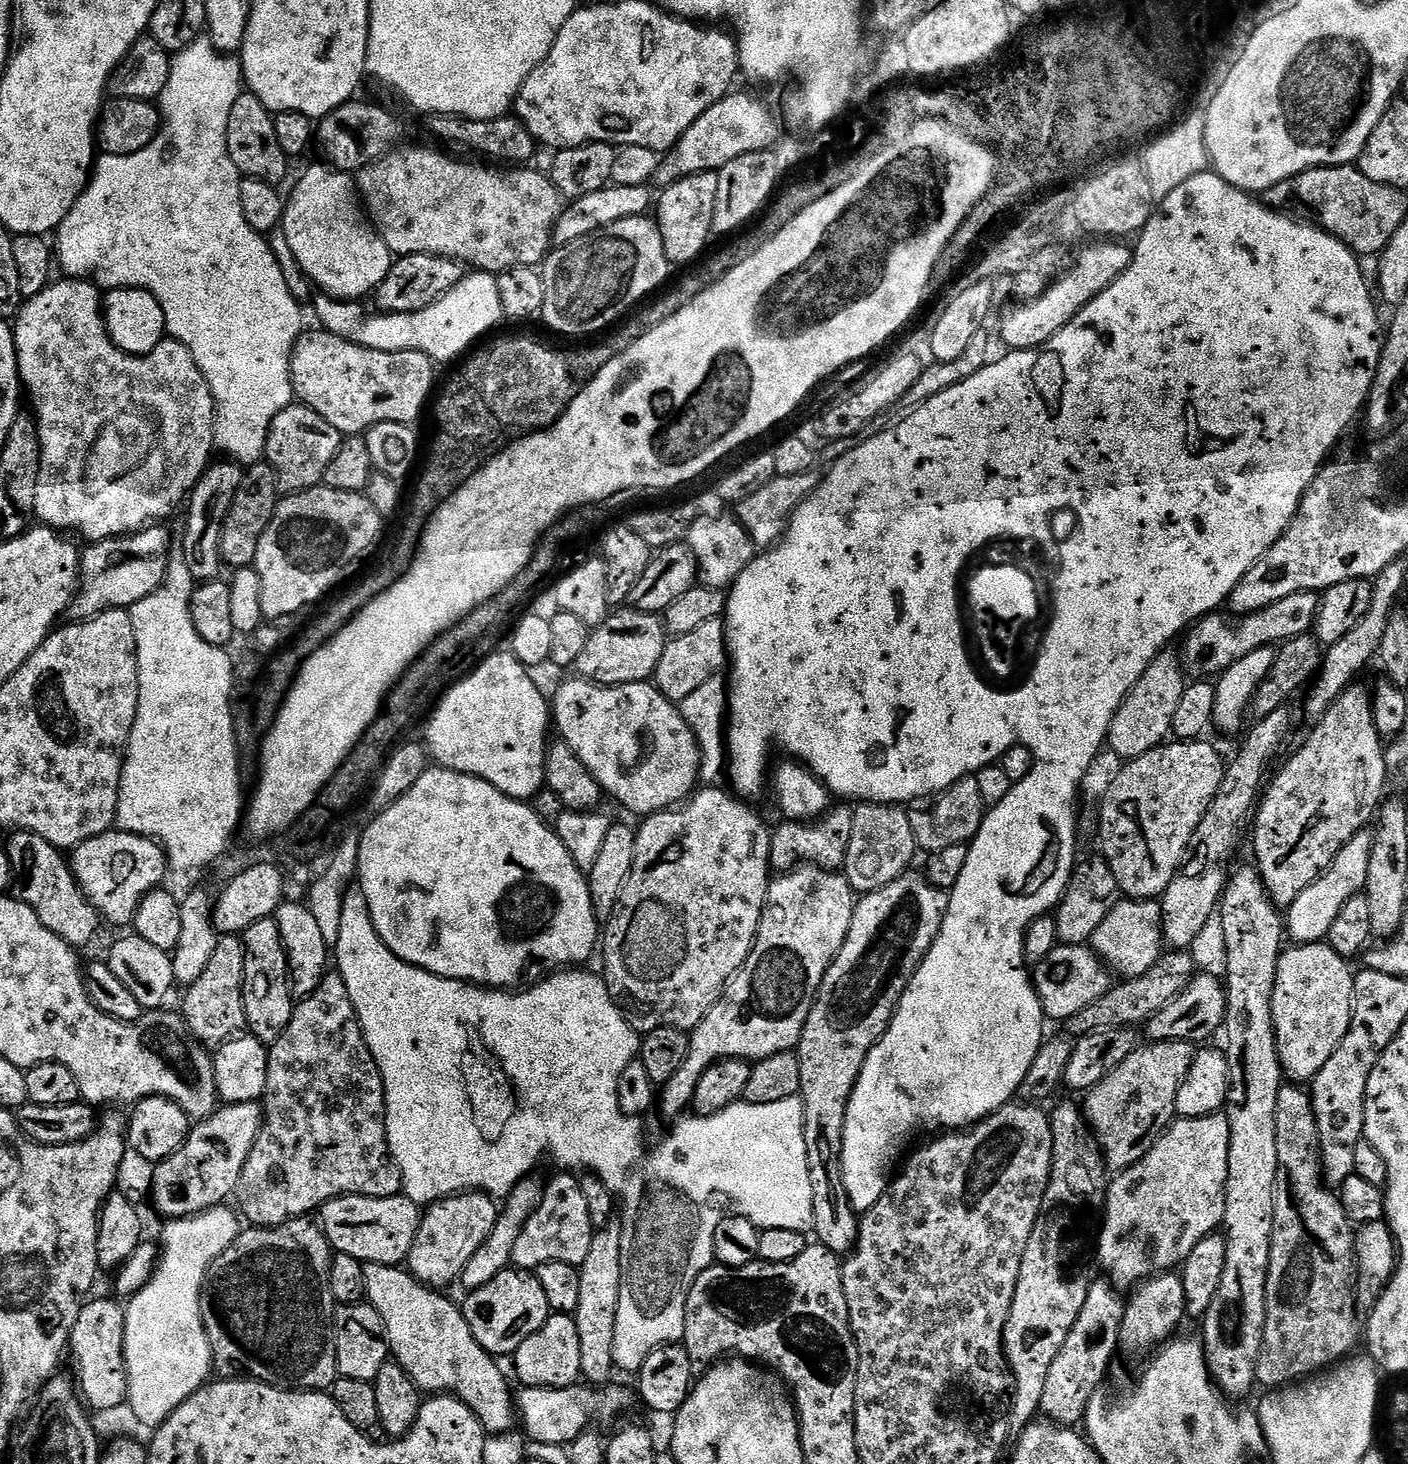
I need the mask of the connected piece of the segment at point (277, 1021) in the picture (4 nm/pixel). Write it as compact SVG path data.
M275 919L254 922L242 934L244 941L244 1013L247 1031L265 1046L271 1046L286 1030L292 1017L294 997L288 974L288 959L282 946L282 934Z

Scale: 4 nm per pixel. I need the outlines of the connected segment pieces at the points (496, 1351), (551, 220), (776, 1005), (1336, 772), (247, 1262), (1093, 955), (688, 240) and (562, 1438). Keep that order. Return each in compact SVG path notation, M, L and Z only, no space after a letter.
M509 1266L502 1274L498 1274L492 1281L486 1282L486 1286L478 1286L467 1293L468 1297L462 1300L462 1311L466 1322L470 1322L470 1330L474 1330L474 1338L477 1342L497 1358L511 1357L538 1330L548 1321L550 1309L546 1302L546 1293L542 1290L542 1282L531 1271L517 1270Z
M397 147L381 160L367 164L355 177L366 215L391 252L397 257L410 254L445 256L493 274L514 266L535 268L543 265L553 247L552 231L556 229L556 220L562 211L561 194L545 173L543 176L528 168L532 166L512 166L507 169L509 172L499 172L496 169L499 167L455 160L436 148L404 147Z
M811 862L798 864L791 872L777 875L769 883L768 897L764 903L764 913L754 946L744 965L729 980L720 1001L712 1007L710 1014L706 1014L706 1018L702 1018L699 1026L692 1029L686 1060L682 1062L682 1066L678 1066L674 1078L662 1085L658 1096L658 1112L660 1108L662 1115L672 1116L671 1118L687 1113L694 1098L694 1090L698 1086L698 1078L702 1078L702 1074L706 1074L706 1070L714 1062L726 1058L755 1062L770 1058L770 1054L793 1051L799 1045L806 1018L822 986L822 978L826 978L826 970L830 970L838 950L842 950L842 942L846 942L856 902L857 897L843 874L820 868Z
M1363 682L1350 685L1315 724L1316 729L1309 734L1308 741L1285 762L1280 773L1277 771L1271 777L1250 828L1252 852L1256 855L1254 866L1260 872L1272 903L1281 910L1287 910L1294 898L1298 898L1306 886L1313 884L1323 869L1331 866L1332 859L1340 853L1342 846L1346 846L1346 842L1350 842L1350 838L1358 835L1368 823L1373 823L1385 799L1384 783L1390 775L1386 744L1374 724L1369 685Z
M297 1218L287 1220L284 1224L273 1228L249 1227L247 1230L241 1231L235 1242L208 1267L208 1273L204 1275L204 1285L200 1287L200 1313L202 1314L202 1326L206 1330L212 1351L212 1367L221 1377L251 1378L261 1380L264 1384L274 1384L293 1390L328 1390L336 1383L338 1373L332 1319L338 1303L331 1294L329 1280L334 1253L327 1236L324 1235L323 1227L315 1219L313 1220L312 1218Z
M1057 944L1046 959L1035 964L1031 973L1032 984L1049 1021L1067 1022L1074 1018L1074 1014L1086 1010L1086 1006L1094 1006L1094 1002L1098 1002L1102 994L1109 992L1114 983L1114 976L1108 965L1088 944Z
M703 172L690 178L667 185L659 193L654 204L654 219L662 234L662 246L666 250L669 265L688 264L700 255L705 255L704 247L714 236L714 202L718 202L718 172Z
M573 1386L570 1388L526 1388L521 1387L515 1397L518 1420L528 1431L528 1440L532 1442L550 1442L551 1444L572 1443L583 1432L589 1431L592 1419L612 1420L619 1412L624 1412L632 1404L632 1396L624 1388L613 1386Z

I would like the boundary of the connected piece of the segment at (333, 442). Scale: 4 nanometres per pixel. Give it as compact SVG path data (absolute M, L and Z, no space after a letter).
M293 402L274 418L268 431L266 442L266 463L274 470L276 483L285 493L306 492L317 487L326 474L334 454L338 454L342 443L342 434L326 422L313 408L305 408L299 402Z

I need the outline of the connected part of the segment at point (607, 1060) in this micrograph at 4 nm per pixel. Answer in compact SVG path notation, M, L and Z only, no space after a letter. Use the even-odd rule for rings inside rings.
M349 890L344 895L342 902L342 926L338 929L338 942L334 945L334 968L340 973L342 982L346 982L346 990L350 990L350 1002L354 1002L354 1010L356 1017L360 1023L360 1029L364 1035L366 1046L370 1050L370 1054L376 1060L378 1070L382 1074L382 1082L384 1083L384 1097L386 1098L386 1134L388 1135L388 1145L390 1146L390 1154L394 1158L394 1162L398 1166L398 1170L402 1170L402 1182L404 1183L402 1192L403 1195L409 1196L414 1203L421 1206L427 1206L434 1203L436 1200L444 1200L447 1196L455 1196L457 1192L487 1192L493 1198L507 1198L514 1190L514 1186L518 1186L518 1182L523 1180L525 1176L531 1176L537 1170L536 1167L540 1164L540 1159L543 1156L553 1156L558 1163L561 1164L561 1169L576 1170L572 1168L584 1168L589 1173L595 1174L602 1183L608 1187L609 1192L618 1194L618 1223L620 1225L620 1233L622 1234L622 1290L620 1291L620 1301L618 1302L618 1318L614 1326L614 1362L617 1369L622 1373L632 1372L631 1374L639 1373L642 1362L646 1362L646 1358L658 1346L669 1343L670 1338L680 1338L684 1335L684 1327L686 1326L686 1298L690 1298L690 1290L694 1286L694 1282L698 1278L698 1274L702 1274L707 1268L711 1268L714 1263L712 1255L712 1230L714 1227L713 1221L708 1220L684 1220L684 1212L680 1208L675 1208L676 1200L672 1197L672 1192L676 1196L684 1195L692 1204L697 1204L700 1208L708 1208L715 1202L716 1196L720 1196L716 1200L716 1204L720 1208L725 1208L725 1213L733 1216L747 1216L750 1222L754 1222L756 1227L763 1230L765 1228L789 1228L790 1230L798 1230L799 1232L807 1233L812 1228L812 1211L814 1210L814 1202L812 1201L812 1187L810 1186L810 1170L806 1162L806 1138L804 1137L804 1104L800 1101L799 1096L794 1098L786 1098L783 1102L766 1102L766 1106L758 1106L757 1104L746 1104L737 1102L723 1108L721 1112L716 1112L712 1116L702 1116L699 1114L688 1114L683 1118L677 1119L676 1124L672 1128L672 1133L657 1146L653 1152L644 1153L644 1123L643 1119L635 1116L627 1116L622 1114L622 1106L618 1106L618 1078L622 1074L622 1070L626 1070L626 1066L630 1066L632 1060L637 1059L640 1050L641 1037L628 1025L624 1018L623 1012L620 1011L618 1005L612 1001L612 996L608 993L608 988L604 985L603 979L599 975L596 976L592 972L584 972L588 970L557 970L544 977L543 980L525 987L523 990L497 990L495 988L486 988L479 984L467 984L464 980L451 980L450 978L442 978L430 974L426 970L416 968L413 964L408 964L404 960L398 959L390 949L384 945L382 938L374 930L372 920L368 917L368 910L364 902L364 894L359 890Z

